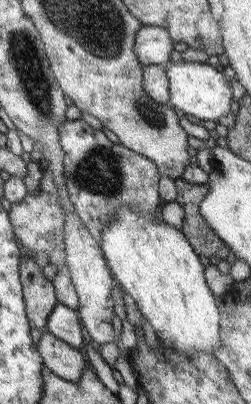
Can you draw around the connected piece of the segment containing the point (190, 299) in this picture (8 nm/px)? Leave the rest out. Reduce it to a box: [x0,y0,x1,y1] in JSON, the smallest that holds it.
[101,205,221,355]

